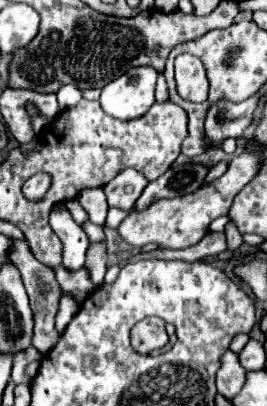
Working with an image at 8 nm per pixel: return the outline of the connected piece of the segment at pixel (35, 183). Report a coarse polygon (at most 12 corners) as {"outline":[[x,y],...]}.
{"outline":[[39,172],[25,182],[28,200],[39,201],[46,194],[51,177]]}

